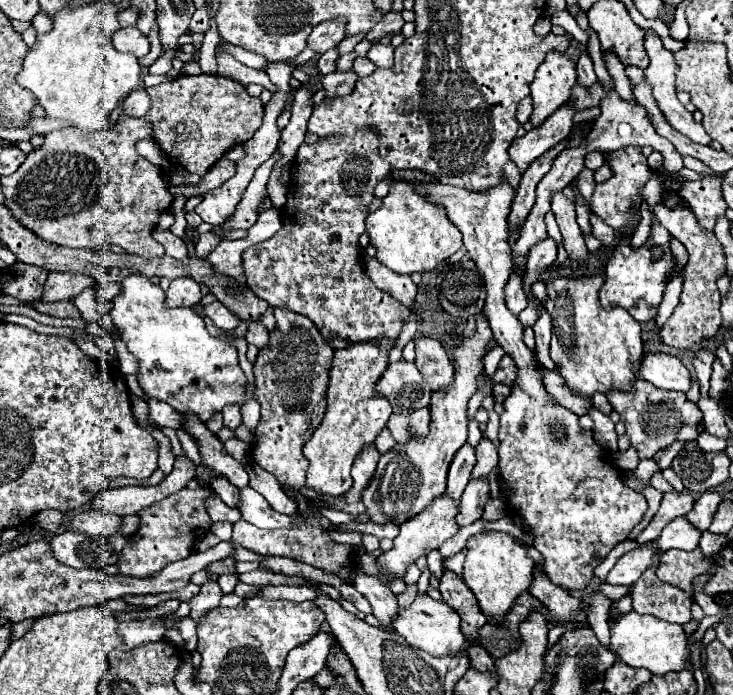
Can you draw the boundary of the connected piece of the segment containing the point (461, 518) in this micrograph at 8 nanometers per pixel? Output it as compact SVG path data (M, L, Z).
M470 480L468 482L468 488L464 490L460 498L460 512L456 514L458 528L474 524L476 520L482 518L482 510L484 510L488 496L490 496L488 480Z

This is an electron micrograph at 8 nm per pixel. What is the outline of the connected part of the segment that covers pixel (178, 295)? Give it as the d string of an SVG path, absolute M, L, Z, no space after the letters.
M176 278L166 290L166 304L174 306L196 306L202 298L200 286L192 278Z

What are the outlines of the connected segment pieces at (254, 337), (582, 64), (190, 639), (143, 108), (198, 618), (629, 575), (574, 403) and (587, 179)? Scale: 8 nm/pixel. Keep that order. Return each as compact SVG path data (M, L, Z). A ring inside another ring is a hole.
M250 324L248 326L248 332L246 332L246 342L248 344L254 344L258 350L266 348L268 346L268 330L262 326L262 324Z
M582 52L582 54L578 56L576 72L578 72L578 82L580 82L580 84L584 84L584 86L592 86L592 84L596 82L594 66L592 66L592 60L590 60L588 52Z
M184 618L176 626L178 626L178 630L186 642L186 650L192 652L196 648L196 624L190 618Z
M144 88L134 90L126 100L124 100L124 112L130 116L146 116L150 110L150 96Z
M212 574L212 578L206 582L206 584L202 584L202 590L194 596L194 598L190 598L190 618L196 622L196 624L200 624L202 622L202 618L212 610L212 608L216 608L218 604L220 604L220 598L222 598L222 592L220 592L220 588L218 588L218 584L216 584L216 574Z
M642 544L630 552L626 552L624 556L618 558L618 562L614 564L614 568L608 572L606 582L608 584L624 584L624 586L632 586L640 574L652 564L652 556L656 552L654 544Z
M542 368L542 382L546 392L564 408L572 410L574 414L582 416L588 412L588 408L592 406L592 400L580 400L580 396L572 396L572 392L568 392L568 386L564 384L564 380L560 380L558 372L550 372L546 368Z
M584 168L577 176L578 190L585 198L587 202L590 202L590 198L594 192L596 183L594 181L594 172L588 168Z

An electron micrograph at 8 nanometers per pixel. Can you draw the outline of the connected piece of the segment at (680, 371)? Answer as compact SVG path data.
M648 354L642 360L642 366L636 370L638 378L652 382L660 390L688 392L692 376L680 358L670 354Z

